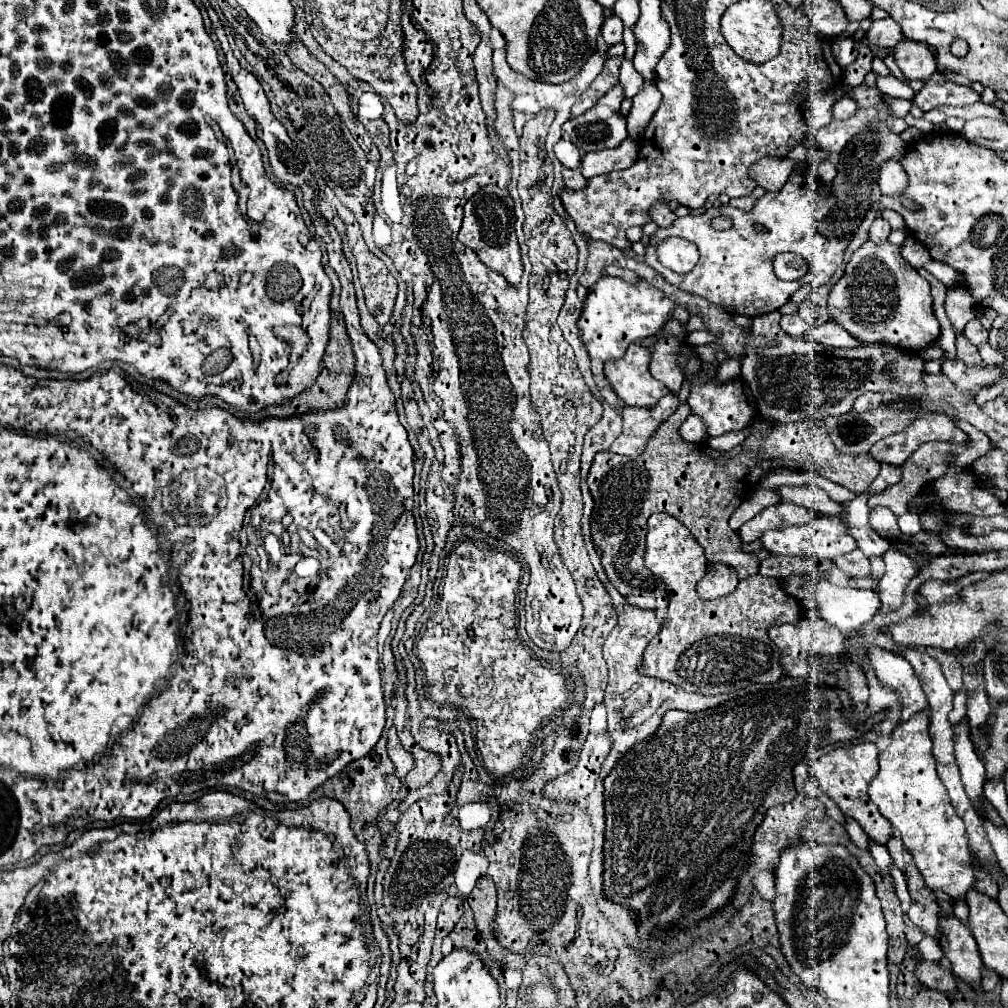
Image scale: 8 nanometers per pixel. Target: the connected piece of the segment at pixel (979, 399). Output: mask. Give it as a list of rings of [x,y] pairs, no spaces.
[[[995,383],[990,387],[981,389],[975,396],[974,400],[979,406],[982,406],[989,400],[995,399],[997,396],[999,396],[999,394],[1001,394],[1001,392],[1003,392],[1002,385],[1000,383]]]

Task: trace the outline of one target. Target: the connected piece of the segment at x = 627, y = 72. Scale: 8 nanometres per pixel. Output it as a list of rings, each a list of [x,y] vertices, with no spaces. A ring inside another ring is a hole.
[[[624,59],[622,62],[619,83],[623,88],[624,98],[633,98],[643,87],[644,79],[635,70],[632,60]]]

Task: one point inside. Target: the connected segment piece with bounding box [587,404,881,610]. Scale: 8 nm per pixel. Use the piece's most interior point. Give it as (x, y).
(702, 487)

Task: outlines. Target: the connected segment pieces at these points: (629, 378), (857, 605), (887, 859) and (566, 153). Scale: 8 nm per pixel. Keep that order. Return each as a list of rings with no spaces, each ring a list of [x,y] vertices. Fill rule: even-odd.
[[[631,344],[623,358],[605,362],[605,376],[627,406],[655,406],[671,390],[649,372],[651,348]]]
[[[817,578],[815,598],[819,602],[821,616],[845,636],[853,636],[881,608],[873,590],[859,590],[851,586],[841,588],[829,584],[825,578]]]
[[[873,840],[869,842],[869,850],[871,850],[871,854],[873,854],[873,858],[875,858],[875,862],[883,868],[883,870],[891,870],[891,856],[889,856],[889,852],[887,852],[887,848],[885,846],[881,846],[881,844],[875,844]]]
[[[565,138],[555,146],[555,156],[557,156],[557,160],[559,160],[565,168],[575,170],[575,168],[581,166],[581,152],[579,152],[579,148],[577,148],[573,142],[565,140]]]

